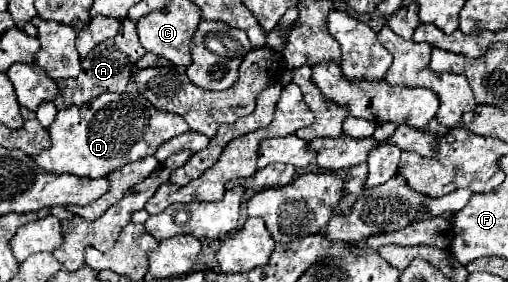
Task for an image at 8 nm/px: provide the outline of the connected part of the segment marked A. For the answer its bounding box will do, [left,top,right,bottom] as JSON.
[54,20,146,110]

